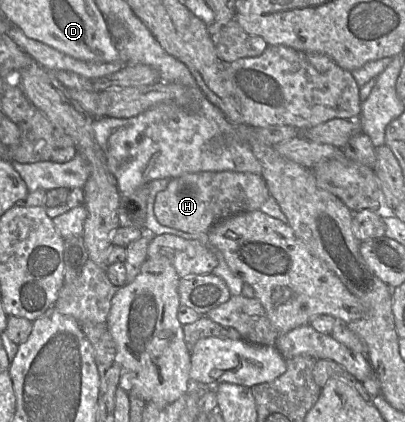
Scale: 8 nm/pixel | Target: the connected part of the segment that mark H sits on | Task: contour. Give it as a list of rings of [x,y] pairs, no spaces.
[[[236,171],[187,173],[170,179],[167,187],[156,195],[154,214],[158,222],[163,226],[186,233],[207,233],[212,226],[230,216],[259,210],[260,206],[269,197],[266,182],[258,174]]]

